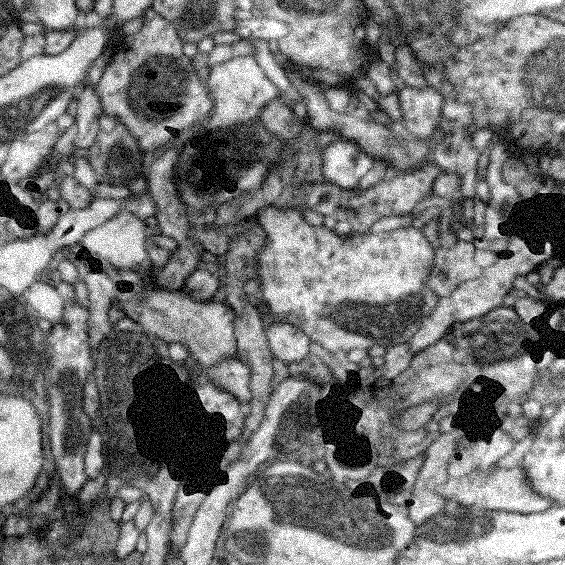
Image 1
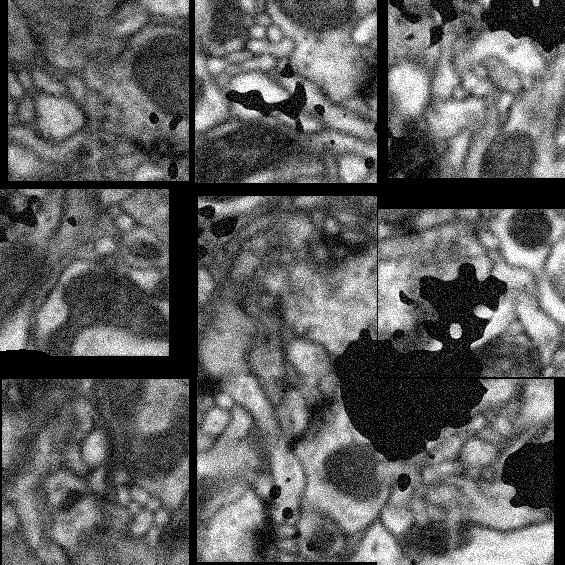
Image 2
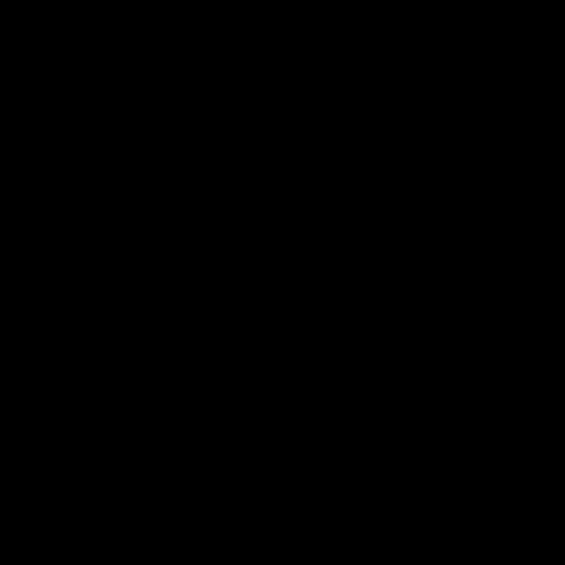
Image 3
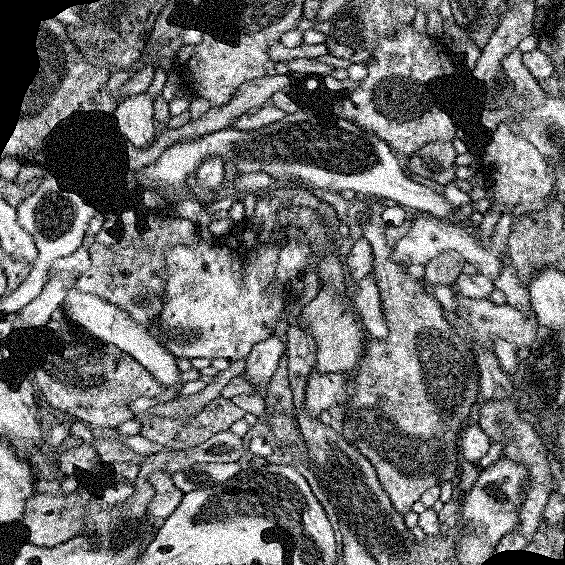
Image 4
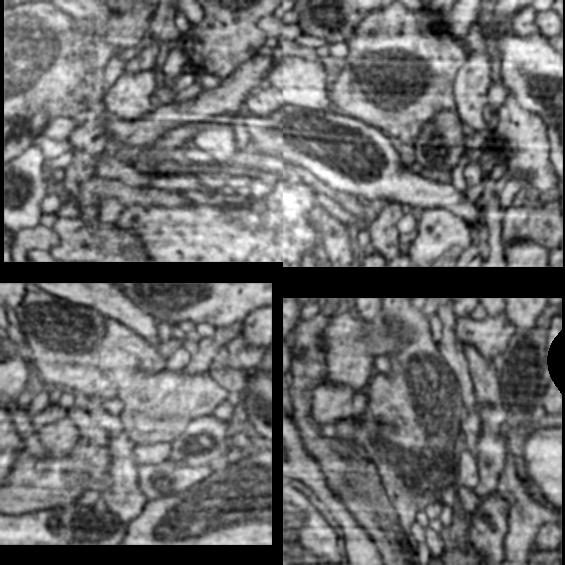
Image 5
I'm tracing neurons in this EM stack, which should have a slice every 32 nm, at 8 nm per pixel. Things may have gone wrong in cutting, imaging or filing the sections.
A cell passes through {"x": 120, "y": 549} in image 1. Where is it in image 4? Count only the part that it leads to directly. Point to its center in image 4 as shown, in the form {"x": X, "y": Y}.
{"x": 427, "y": 519}

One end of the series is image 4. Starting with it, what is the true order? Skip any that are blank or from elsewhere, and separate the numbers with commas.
4, 2, 5, 1

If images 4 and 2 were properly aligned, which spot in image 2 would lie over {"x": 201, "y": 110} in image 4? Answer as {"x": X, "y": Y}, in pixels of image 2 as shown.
{"x": 357, "y": 110}

